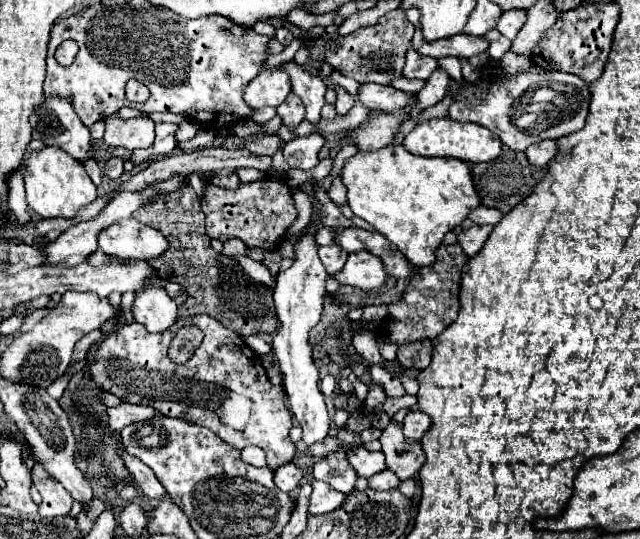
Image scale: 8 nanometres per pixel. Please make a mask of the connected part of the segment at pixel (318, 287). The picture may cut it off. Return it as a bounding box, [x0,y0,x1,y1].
[271,232,329,446]

